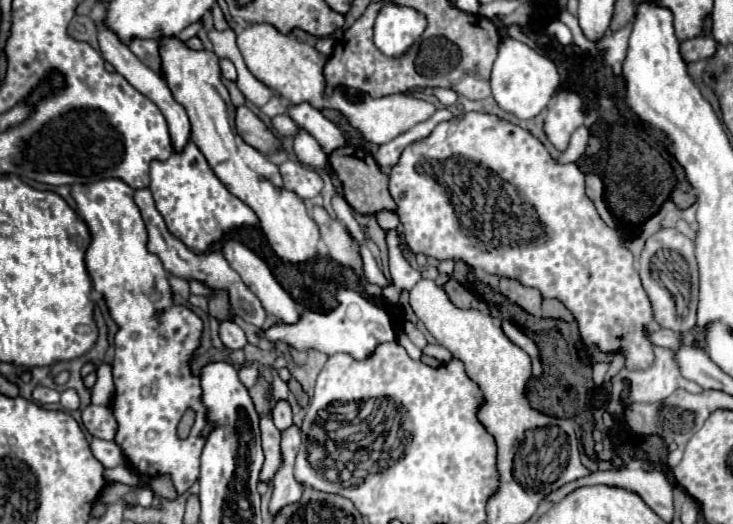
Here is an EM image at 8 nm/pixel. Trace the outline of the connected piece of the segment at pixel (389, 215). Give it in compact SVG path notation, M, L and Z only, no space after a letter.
M379 212L377 222L383 226L383 230L391 230L391 228L397 228L399 218L395 212Z

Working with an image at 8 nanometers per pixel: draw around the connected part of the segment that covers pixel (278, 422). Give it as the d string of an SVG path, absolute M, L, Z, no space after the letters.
M279 402L279 404L275 404L273 406L273 410L271 410L271 414L273 414L273 424L277 426L277 430L287 430L293 422L291 422L291 406L289 406L289 402Z

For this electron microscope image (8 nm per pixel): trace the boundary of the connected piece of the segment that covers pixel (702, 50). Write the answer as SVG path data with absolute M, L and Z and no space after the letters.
M695 36L679 42L679 52L685 62L697 62L715 54L715 40L707 36Z

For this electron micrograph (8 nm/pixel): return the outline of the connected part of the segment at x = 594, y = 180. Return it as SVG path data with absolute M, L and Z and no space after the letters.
M587 174L587 176L585 176L585 186L587 186L587 196L589 196L589 200L595 204L597 212L599 212L601 218L603 218L603 222L605 222L607 226L615 228L617 222L615 222L615 218L609 214L609 208L607 208L605 200L603 200L603 182L601 182L601 178L595 176L595 174Z

